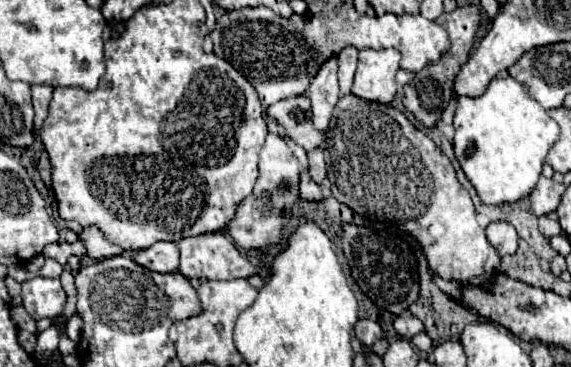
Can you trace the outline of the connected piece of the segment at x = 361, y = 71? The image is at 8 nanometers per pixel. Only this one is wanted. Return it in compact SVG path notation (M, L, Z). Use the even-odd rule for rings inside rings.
M362 49L358 55L358 69L354 75L352 93L366 99L388 105L398 85L394 81L400 69L400 51L396 49Z

